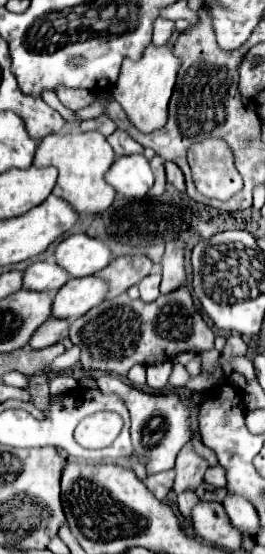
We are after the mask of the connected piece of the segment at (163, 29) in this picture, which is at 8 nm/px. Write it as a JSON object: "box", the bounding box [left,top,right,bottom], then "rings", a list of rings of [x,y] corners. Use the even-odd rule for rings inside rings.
{"box":[152,17,174,43],"rings":[[[158,17],[158,19],[154,21],[152,41],[156,41],[156,43],[168,43],[172,31],[174,31],[174,21],[166,21],[166,19]]]}

